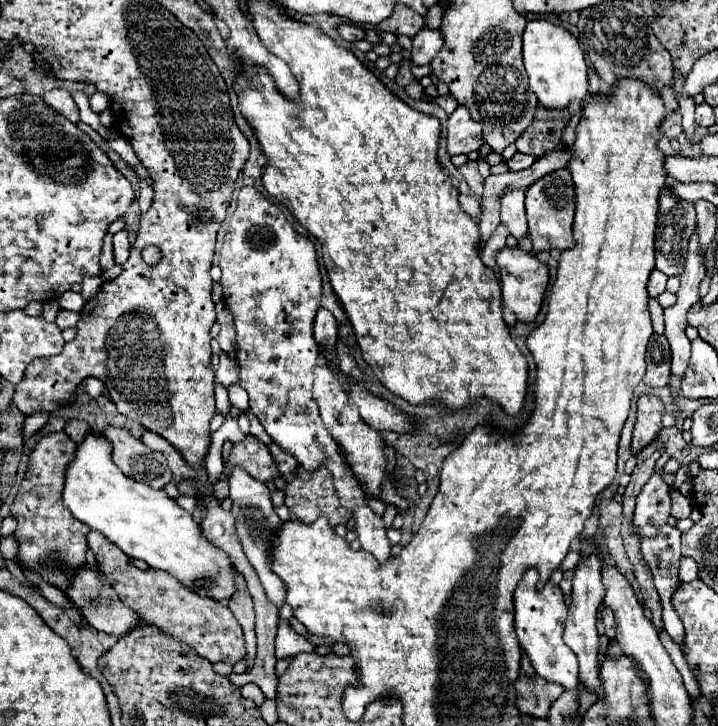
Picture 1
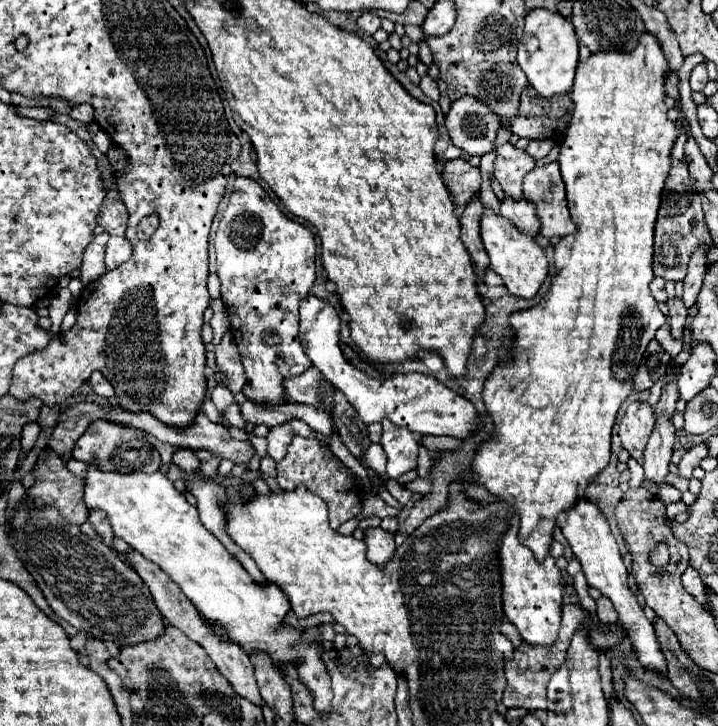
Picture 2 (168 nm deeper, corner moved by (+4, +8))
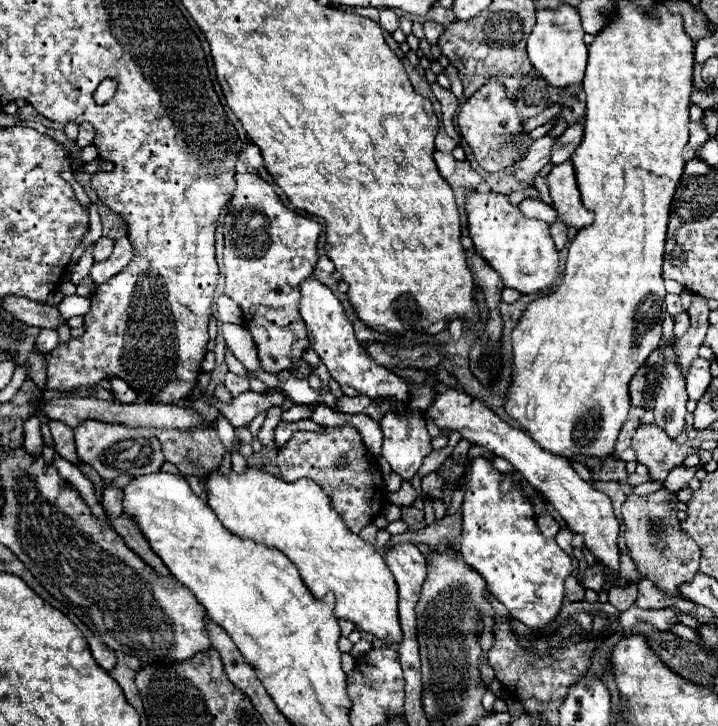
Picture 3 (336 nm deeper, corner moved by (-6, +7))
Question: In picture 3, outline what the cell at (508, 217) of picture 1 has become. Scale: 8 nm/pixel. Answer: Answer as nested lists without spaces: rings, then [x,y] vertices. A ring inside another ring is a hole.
[[[542,136],[538,138],[526,152],[526,156],[514,166],[516,180],[532,180],[548,162],[550,162],[550,150],[554,146],[554,136]]]

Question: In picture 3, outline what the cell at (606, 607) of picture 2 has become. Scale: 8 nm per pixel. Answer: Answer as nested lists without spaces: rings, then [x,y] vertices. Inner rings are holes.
[[[626,584],[626,586],[612,586],[608,590],[608,602],[616,606],[618,610],[628,610],[636,602],[638,590],[636,584]]]

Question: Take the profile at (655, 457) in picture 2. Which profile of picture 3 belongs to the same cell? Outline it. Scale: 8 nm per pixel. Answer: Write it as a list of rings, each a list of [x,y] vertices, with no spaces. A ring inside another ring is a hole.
[[[662,338],[660,342],[664,372],[656,396],[656,406],[654,406],[656,426],[660,426],[670,438],[676,438],[684,430],[684,416],[686,416],[686,402],[688,402],[686,380],[680,372],[680,366],[676,364],[674,346],[676,344],[666,338]]]

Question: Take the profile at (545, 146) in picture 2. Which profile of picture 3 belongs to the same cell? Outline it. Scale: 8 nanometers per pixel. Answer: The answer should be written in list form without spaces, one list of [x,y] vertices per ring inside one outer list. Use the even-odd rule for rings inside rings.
[[[574,124],[570,126],[554,144],[552,148],[552,164],[562,164],[572,158],[572,152],[580,146],[580,140],[584,136],[584,126]]]

